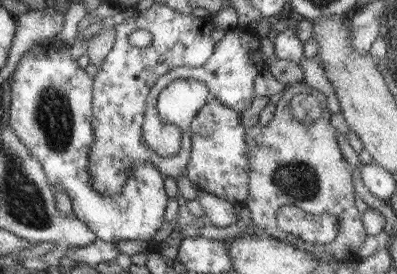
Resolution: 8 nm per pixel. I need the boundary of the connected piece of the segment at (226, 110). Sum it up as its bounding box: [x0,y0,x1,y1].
[186,98,249,204]

